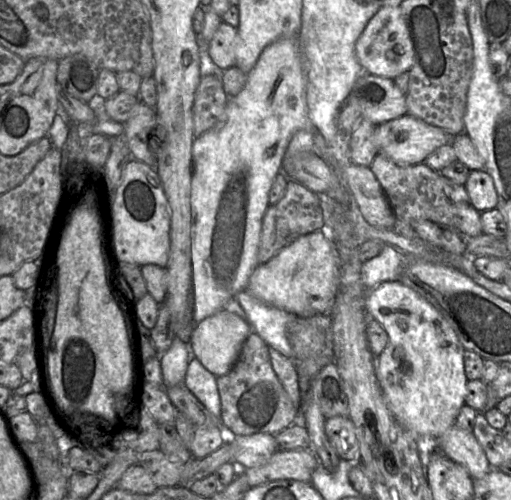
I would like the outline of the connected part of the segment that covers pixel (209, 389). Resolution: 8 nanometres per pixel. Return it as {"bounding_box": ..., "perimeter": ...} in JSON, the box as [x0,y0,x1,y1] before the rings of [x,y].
{"bounding_box":[183,357,221,418],"perimeter":[[[196,357],[190,358],[183,383],[215,418],[221,418],[217,377]]]}

